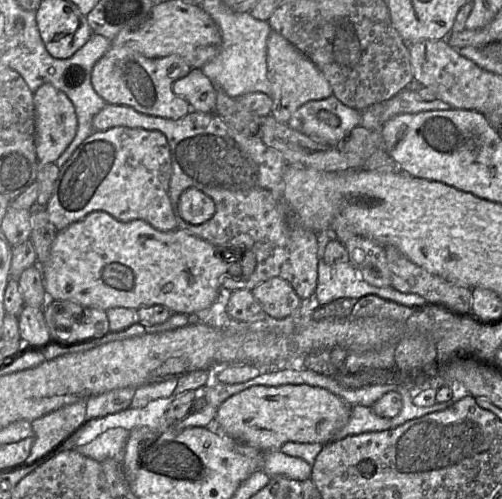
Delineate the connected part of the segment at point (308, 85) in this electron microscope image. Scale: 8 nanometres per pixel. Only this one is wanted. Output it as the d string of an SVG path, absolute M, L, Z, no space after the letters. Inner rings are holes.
M271 30L267 39L268 80L271 84L271 116L279 123L287 123L292 114L309 101L326 99L333 95L332 88L319 69L295 46Z

